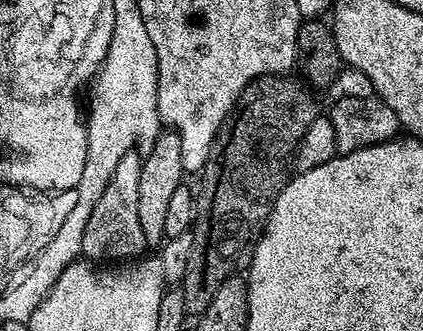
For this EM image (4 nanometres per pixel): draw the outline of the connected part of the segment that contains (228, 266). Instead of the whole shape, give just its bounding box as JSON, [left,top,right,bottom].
[186,73,318,285]

